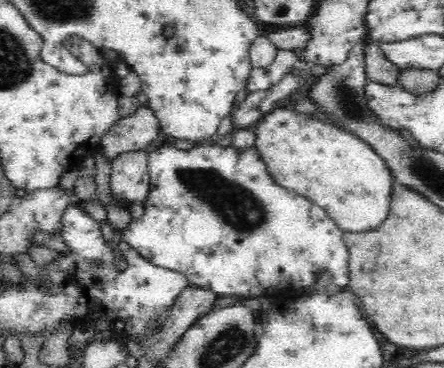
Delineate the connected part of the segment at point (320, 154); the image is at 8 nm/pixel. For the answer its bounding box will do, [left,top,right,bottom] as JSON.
[255,108,392,232]

